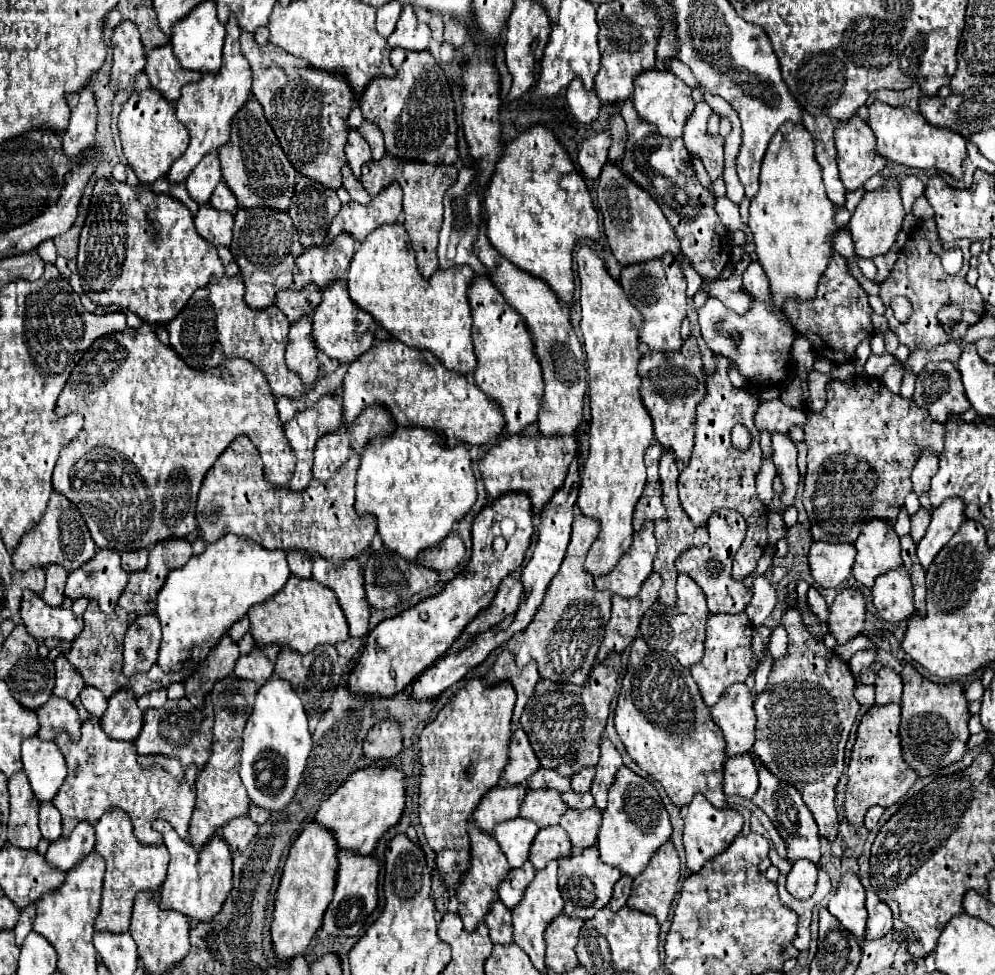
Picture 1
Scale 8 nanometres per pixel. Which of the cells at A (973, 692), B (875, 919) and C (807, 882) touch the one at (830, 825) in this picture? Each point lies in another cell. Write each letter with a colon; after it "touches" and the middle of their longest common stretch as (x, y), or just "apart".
A: apart
B: apart
C: apart

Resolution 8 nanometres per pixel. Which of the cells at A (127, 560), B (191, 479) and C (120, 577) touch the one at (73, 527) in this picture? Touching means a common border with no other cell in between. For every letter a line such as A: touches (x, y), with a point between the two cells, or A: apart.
A: apart
B: touches (81, 514)
C: touches (83, 562)

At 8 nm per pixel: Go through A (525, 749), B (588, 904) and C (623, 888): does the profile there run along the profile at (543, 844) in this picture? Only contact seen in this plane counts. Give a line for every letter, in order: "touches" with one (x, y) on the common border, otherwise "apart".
A: apart
B: touches (566, 855)
C: apart

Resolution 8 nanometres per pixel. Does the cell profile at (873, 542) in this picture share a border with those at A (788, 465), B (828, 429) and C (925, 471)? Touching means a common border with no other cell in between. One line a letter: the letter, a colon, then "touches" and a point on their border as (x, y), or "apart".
A: apart
B: touches (869, 520)
C: apart

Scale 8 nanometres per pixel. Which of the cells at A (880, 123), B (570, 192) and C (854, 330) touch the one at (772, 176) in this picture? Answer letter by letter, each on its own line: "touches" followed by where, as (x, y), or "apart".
A: apart
B: apart
C: touches (816, 287)

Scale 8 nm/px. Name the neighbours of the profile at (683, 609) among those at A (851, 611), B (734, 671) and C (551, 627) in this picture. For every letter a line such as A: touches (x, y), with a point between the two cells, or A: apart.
A: apart
B: touches (703, 642)
C: apart

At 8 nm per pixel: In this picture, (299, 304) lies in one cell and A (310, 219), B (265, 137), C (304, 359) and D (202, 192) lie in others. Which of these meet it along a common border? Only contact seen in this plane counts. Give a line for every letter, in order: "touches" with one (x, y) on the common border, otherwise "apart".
A: apart
B: apart
C: touches (300, 317)
D: apart

